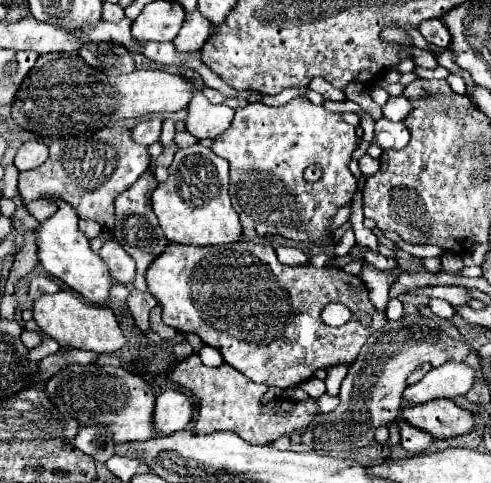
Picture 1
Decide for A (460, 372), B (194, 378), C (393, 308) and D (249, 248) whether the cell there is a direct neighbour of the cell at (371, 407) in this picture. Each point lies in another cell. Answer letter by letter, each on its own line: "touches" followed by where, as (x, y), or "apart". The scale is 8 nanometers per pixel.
A: touches (448, 361)
B: touches (311, 422)
C: touches (396, 319)
D: touches (365, 341)

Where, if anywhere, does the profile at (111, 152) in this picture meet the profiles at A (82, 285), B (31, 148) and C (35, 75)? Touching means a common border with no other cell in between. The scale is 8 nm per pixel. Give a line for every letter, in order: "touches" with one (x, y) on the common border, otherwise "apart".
A: touches (65, 201)
B: touches (36, 167)
C: touches (96, 129)

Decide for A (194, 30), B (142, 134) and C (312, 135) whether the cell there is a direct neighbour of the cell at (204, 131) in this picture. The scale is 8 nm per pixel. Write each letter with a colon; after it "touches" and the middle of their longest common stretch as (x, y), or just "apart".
A: apart
B: apart
C: touches (228, 127)

